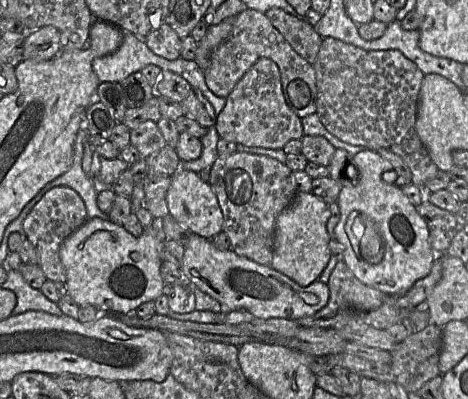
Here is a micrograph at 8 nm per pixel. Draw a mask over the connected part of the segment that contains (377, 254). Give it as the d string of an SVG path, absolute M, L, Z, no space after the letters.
M362 150L352 156L352 163L357 170L356 179L342 178L342 189L336 200L340 211L340 220L336 225L333 237L344 246L342 261L363 284L386 294L402 294L414 283L427 276L438 254L431 246L429 230L424 219L417 213L402 188L395 183L386 183L382 175L385 171L394 171L390 162L379 152Z

